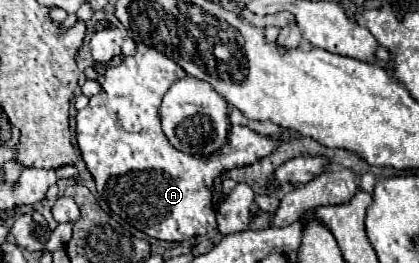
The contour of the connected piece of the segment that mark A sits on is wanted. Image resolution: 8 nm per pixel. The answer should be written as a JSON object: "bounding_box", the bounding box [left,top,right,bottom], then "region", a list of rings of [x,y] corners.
{"bounding_box":[75,44,277,242],"region":[[[139,44],[135,56],[125,58],[119,66],[109,68],[105,72],[105,76],[101,78],[101,92],[97,96],[91,96],[89,104],[83,110],[79,110],[75,118],[77,144],[87,164],[87,170],[91,172],[97,184],[97,194],[109,204],[111,210],[115,196],[115,202],[119,204],[121,212],[125,212],[125,220],[131,226],[135,226],[151,238],[167,242],[183,242],[193,236],[205,236],[213,232],[217,228],[217,222],[211,206],[211,182],[223,172],[259,162],[261,158],[273,154],[277,148],[273,140],[253,132],[247,126],[233,126],[231,138],[227,138],[223,148],[213,152],[211,156],[191,156],[173,148],[161,130],[159,104],[167,88],[183,76],[185,72],[173,60],[167,60],[167,56],[155,52],[155,48]]]}

